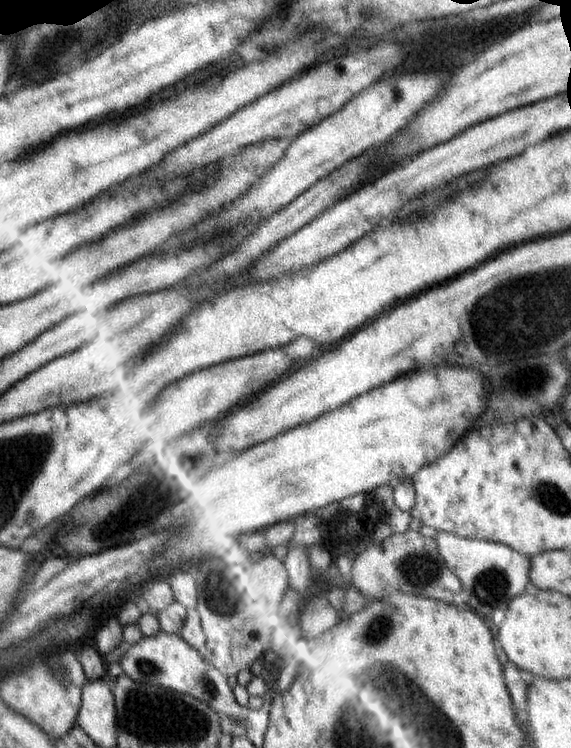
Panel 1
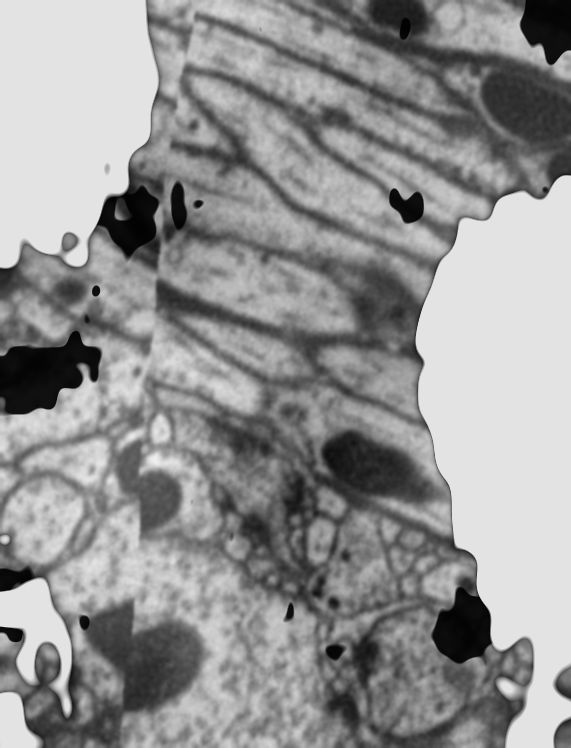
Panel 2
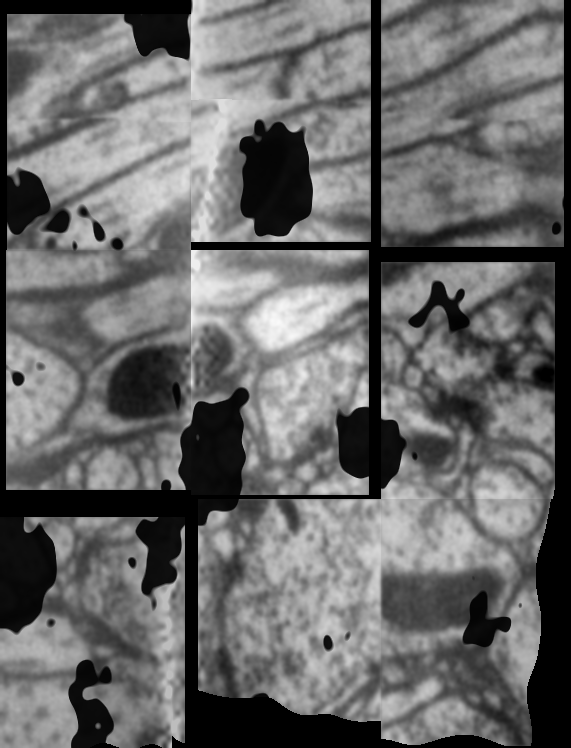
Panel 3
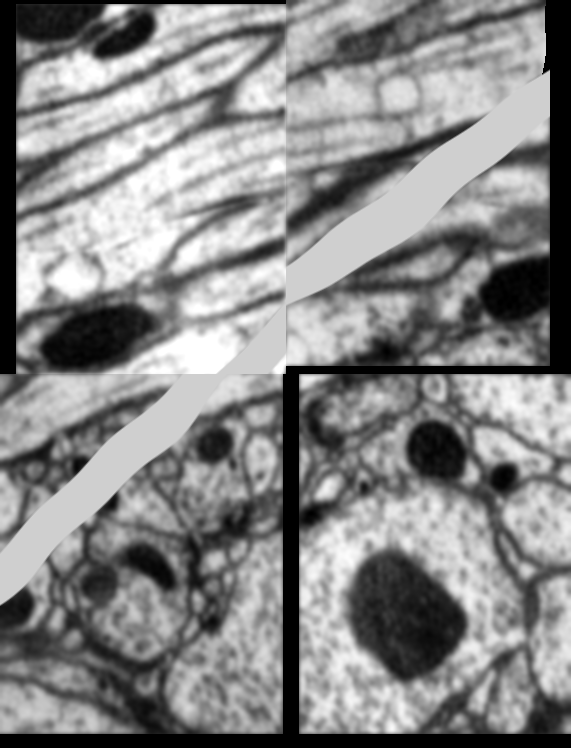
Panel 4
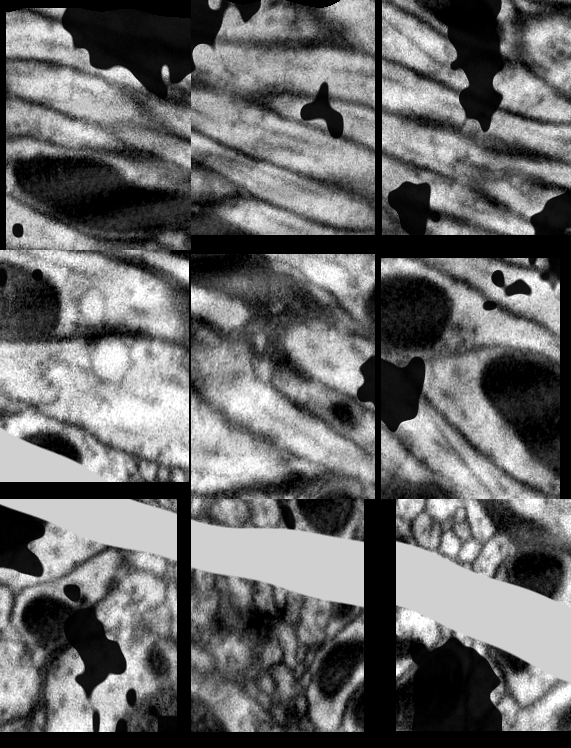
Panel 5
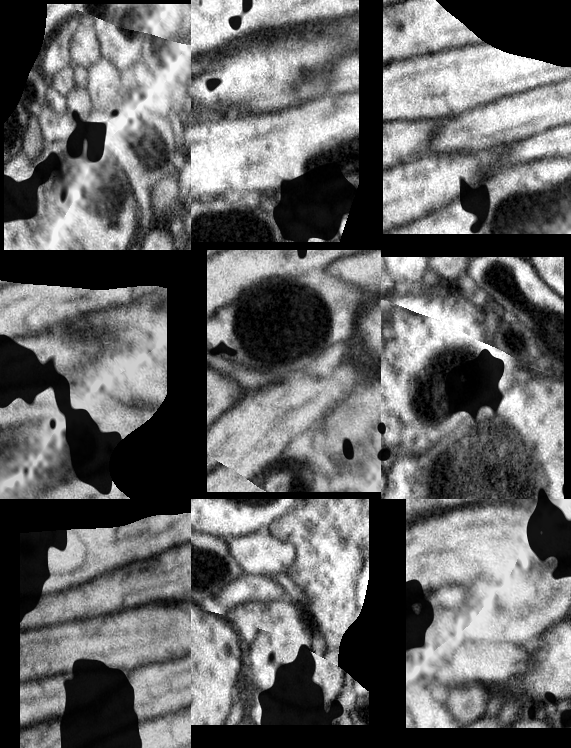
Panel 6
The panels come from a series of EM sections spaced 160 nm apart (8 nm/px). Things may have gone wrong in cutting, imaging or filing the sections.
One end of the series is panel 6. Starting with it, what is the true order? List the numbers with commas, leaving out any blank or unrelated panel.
6, 5, 1, 4, 2, 3

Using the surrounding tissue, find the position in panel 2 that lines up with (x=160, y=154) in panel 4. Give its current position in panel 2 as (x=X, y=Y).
(x=404, y=243)

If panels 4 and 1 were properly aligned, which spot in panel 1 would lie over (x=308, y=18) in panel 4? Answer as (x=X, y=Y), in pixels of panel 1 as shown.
(x=347, y=165)

